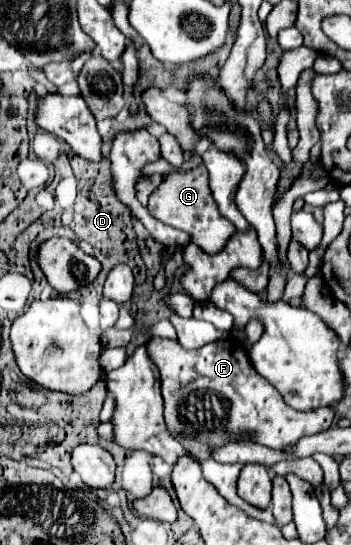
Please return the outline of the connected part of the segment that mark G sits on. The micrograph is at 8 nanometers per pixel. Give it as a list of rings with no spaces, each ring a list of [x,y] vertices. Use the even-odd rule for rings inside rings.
[[[203,163],[189,171],[165,173],[163,181],[149,197],[147,209],[155,219],[163,221],[165,225],[171,225],[175,229],[189,233],[191,241],[195,245],[199,245],[205,253],[221,251],[225,241],[229,239],[229,233],[233,233],[233,229],[235,229],[235,225],[229,219],[221,217],[221,213],[217,211],[217,205],[211,197],[211,189],[209,189],[209,173]]]

